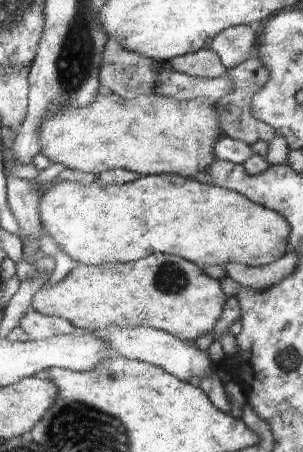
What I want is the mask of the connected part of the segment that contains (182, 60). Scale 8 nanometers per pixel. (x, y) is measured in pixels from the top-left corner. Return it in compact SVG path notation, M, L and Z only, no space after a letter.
M208 49L172 58L167 62L167 66L178 73L204 78L224 77L227 70L219 55Z

